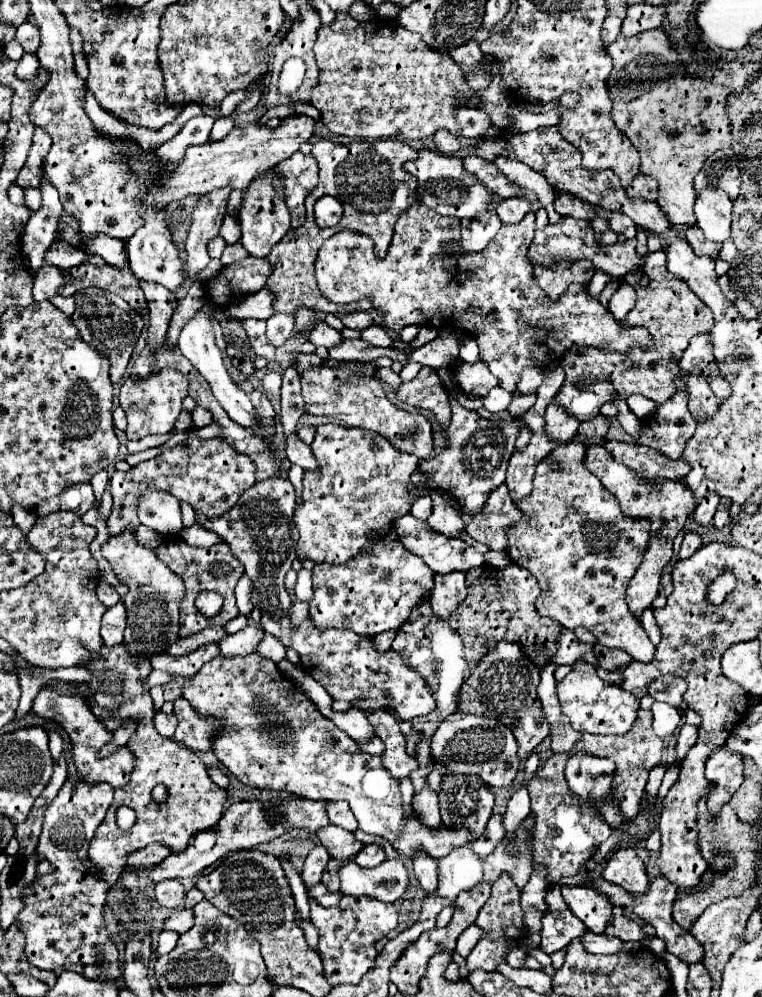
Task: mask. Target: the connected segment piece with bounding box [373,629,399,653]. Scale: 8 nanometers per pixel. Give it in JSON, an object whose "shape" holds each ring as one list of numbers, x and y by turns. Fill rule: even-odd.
{"shape":[[399,629,395,631,386,631,375,636,373,640,376,649,381,653,388,651,391,648,391,644,397,635,397,631,399,631]]}

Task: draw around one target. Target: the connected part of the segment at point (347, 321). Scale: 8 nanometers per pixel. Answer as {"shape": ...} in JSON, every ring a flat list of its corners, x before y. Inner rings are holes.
{"shape":[[355,311,355,313,349,313,343,317,343,325,345,327,351,327,351,329,365,329,369,327,369,323,373,323,373,317,369,311]]}

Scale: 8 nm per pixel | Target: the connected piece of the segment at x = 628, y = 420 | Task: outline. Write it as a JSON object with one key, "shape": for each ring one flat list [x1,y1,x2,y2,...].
{"shape":[[615,397,613,399,613,405,615,407,619,407,619,413,617,413,617,419,619,419,619,423,621,423,621,427,633,437,633,439,637,439,637,435,639,435,639,427,641,427,641,423,639,423,639,419,629,411,629,407,627,407,627,403,625,403,625,399,621,399,621,397]]}

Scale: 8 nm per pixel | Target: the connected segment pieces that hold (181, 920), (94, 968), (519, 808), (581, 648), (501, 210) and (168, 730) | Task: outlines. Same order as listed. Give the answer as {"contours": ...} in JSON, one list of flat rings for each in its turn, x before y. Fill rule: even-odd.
{"contours":[[[177,909,163,923,163,929,177,931,177,933,185,933,185,931,189,931,189,927,193,927,193,911,191,909]],[[67,779,45,811,43,831,39,837,39,859,53,863,53,873,37,875,31,883,31,891,25,891,25,907,17,915,19,927,25,931,27,945,25,955,31,965,61,973,65,969,79,971,89,979,117,981,119,951,107,929,103,929,103,903,109,885,99,881,81,863,87,857,89,843,95,829,105,819,107,809,113,803,113,787,109,783,87,783,85,779]],[[519,787,507,803,505,811,505,831,515,831,517,823,529,815,529,793,525,787]],[[563,629,557,637,557,657,553,659,557,665,573,665,577,659,585,659,591,665,597,665,597,657,593,655,593,649,587,645,581,645,573,631]],[[511,197,497,205,498,217,503,225,518,224,525,217,525,211,531,211,531,205,527,199]],[[159,711,159,713,153,717,153,725,155,725,155,729,157,729,161,735,171,737,171,735,175,733,177,719,175,719,175,715,173,715,173,713,171,713,171,715,167,715,167,713]]]}

